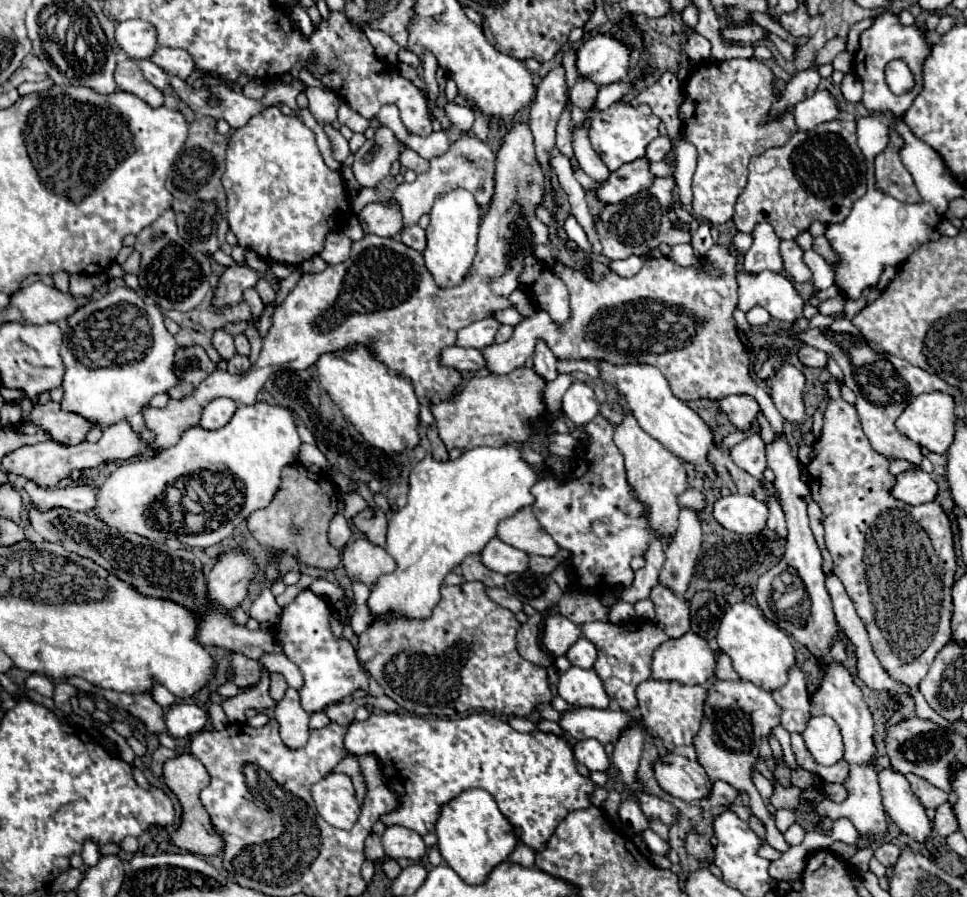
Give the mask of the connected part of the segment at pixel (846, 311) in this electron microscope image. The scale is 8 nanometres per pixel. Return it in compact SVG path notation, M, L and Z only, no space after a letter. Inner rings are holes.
M846 300L844 308L842 308L842 314L844 314L844 318L852 320L864 306L866 306L866 300Z

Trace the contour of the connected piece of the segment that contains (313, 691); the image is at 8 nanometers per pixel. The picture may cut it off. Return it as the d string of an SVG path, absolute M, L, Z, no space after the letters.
M302 590L296 600L282 610L282 618L276 624L276 640L282 644L282 652L294 662L302 676L304 686L300 688L300 704L308 714L322 712L326 706L340 702L344 696L362 688L368 690L368 678L360 670L356 652L350 642L336 640L328 624L330 604L310 590Z

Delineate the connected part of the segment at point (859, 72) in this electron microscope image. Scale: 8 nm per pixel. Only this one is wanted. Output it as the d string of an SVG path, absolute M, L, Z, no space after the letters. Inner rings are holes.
M882 12L874 18L872 26L866 28L862 34L860 34L860 48L858 52L854 54L854 74L862 80L864 84L864 96L862 96L862 104L872 110L872 112L892 112L894 116L902 116L908 106L912 104L912 100L916 98L916 94L920 92L920 86L922 86L922 64L924 64L924 58L928 56L928 46L924 42L924 34L922 30L912 24L912 26L902 26L898 22L898 16L892 14L892 12ZM892 60L902 60L908 64L912 76L914 76L914 82L916 86L898 96L894 94L888 84L886 84L886 78L884 78L884 70L888 66L888 62Z

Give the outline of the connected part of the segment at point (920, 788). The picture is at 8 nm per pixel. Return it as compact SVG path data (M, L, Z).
M912 773L906 774L906 778L908 778L908 782L910 782L910 786L912 786L914 794L916 794L916 798L920 800L920 804L922 804L924 808L938 808L940 804L948 802L948 798L950 798L948 792L932 786L932 784L926 782L924 778L920 778L920 776Z

